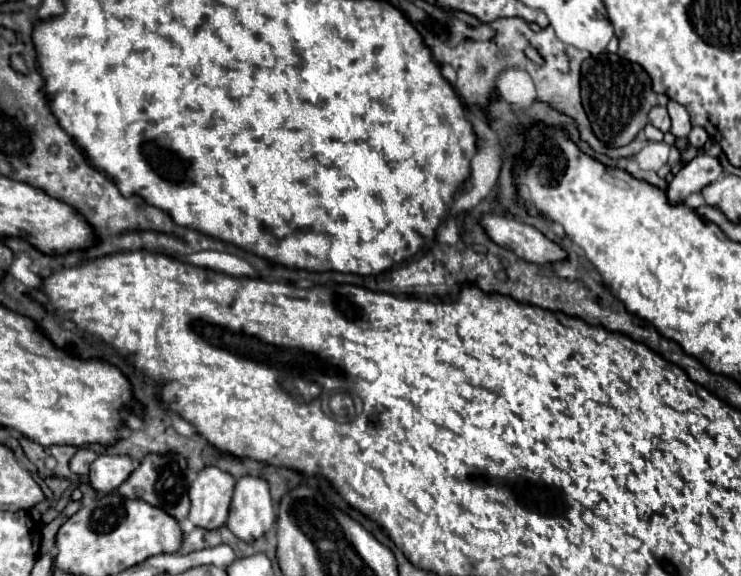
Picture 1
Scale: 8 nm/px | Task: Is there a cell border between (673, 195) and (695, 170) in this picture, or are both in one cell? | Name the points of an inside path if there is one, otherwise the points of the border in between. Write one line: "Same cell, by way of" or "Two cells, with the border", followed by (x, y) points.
Same cell, by way of (686, 181)

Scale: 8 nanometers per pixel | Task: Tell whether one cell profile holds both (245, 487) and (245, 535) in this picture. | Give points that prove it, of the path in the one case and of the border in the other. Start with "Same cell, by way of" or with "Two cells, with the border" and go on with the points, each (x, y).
Same cell, by way of (250, 523)

